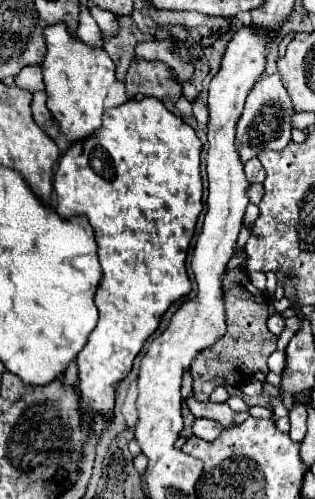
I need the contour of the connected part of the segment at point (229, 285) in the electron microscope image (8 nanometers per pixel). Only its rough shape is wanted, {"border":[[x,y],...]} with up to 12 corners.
{"border":[[244,269],[222,281],[226,335],[190,365],[194,397],[268,373],[276,337]]}

